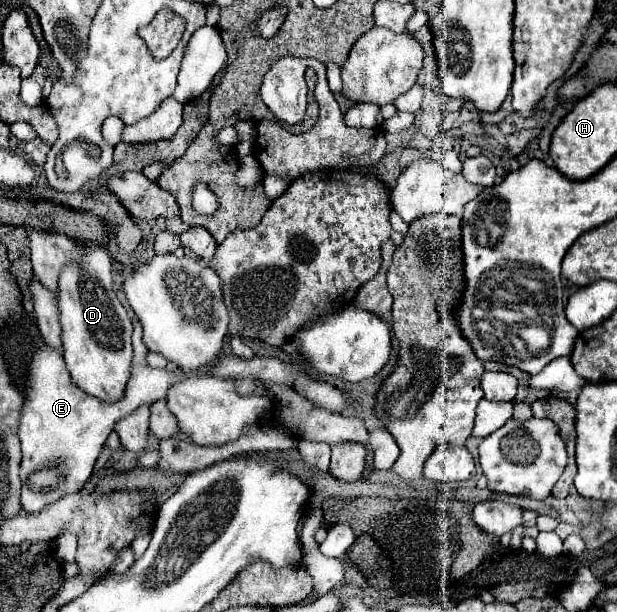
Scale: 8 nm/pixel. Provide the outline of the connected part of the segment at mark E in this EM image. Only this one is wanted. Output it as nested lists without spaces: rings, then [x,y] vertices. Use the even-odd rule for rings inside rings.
[[[135,318],[135,320],[133,320],[133,348],[135,348],[135,360],[133,360],[133,374],[131,374],[131,380],[129,380],[129,386],[127,386],[127,392],[125,392],[125,398],[123,398],[123,400],[121,400],[121,402],[115,402],[115,404],[107,404],[107,402],[101,402],[101,400],[99,400],[99,398],[93,398],[93,396],[89,396],[89,394],[85,394],[85,392],[83,392],[83,390],[79,390],[79,388],[77,388],[77,386],[75,386],[75,384],[73,384],[73,382],[71,382],[71,376],[69,376],[69,372],[67,372],[67,368],[65,368],[65,362],[63,362],[63,356],[61,356],[61,354],[59,354],[59,352],[57,352],[57,350],[53,350],[53,348],[49,348],[49,346],[43,346],[43,348],[39,348],[39,350],[37,350],[37,352],[35,352],[35,356],[33,356],[33,362],[31,362],[31,376],[29,376],[29,382],[27,382],[27,398],[25,398],[25,404],[23,404],[23,410],[21,410],[21,424],[19,424],[19,438],[21,438],[21,448],[23,448],[23,462],[21,462],[21,480],[23,480],[23,492],[21,492],[21,504],[23,504],[23,510],[27,510],[27,512],[31,512],[31,514],[37,514],[37,512],[41,512],[41,510],[43,510],[43,508],[45,508],[45,506],[49,506],[49,504],[53,504],[53,502],[57,502],[57,500],[59,500],[59,498],[63,498],[63,496],[67,496],[67,494],[71,494],[71,492],[79,492],[79,490],[81,490],[81,488],[83,488],[83,486],[85,486],[85,482],[87,482],[87,480],[89,480],[89,476],[91,476],[91,472],[93,472],[93,466],[95,466],[95,460],[97,460],[97,456],[99,456],[99,452],[101,452],[101,448],[103,448],[103,446],[105,446],[105,440],[107,440],[107,436],[109,436],[109,434],[111,434],[111,432],[113,432],[113,426],[115,426],[115,424],[117,424],[117,422],[119,422],[119,420],[121,420],[121,418],[125,418],[125,416],[127,416],[127,414],[131,414],[131,412],[133,412],[133,410],[137,410],[137,408],[139,408],[139,406],[141,406],[141,404],[151,404],[151,402],[155,402],[155,400],[161,400],[161,398],[165,398],[165,394],[167,394],[167,390],[169,390],[169,388],[171,388],[171,386],[173,386],[173,384],[175,384],[175,382],[177,382],[177,380],[181,380],[181,378],[183,378],[183,376],[187,376],[187,374],[185,374],[185,372],[183,372],[183,370],[173,370],[173,372],[169,372],[169,370],[155,370],[155,368],[153,368],[153,370],[151,370],[151,366],[147,366],[147,360],[145,360],[145,356],[147,356],[147,346],[145,346],[145,344],[143,344],[143,340],[141,340],[141,334],[143,334],[143,328],[141,328],[141,322],[139,322],[139,320],[137,320],[137,318]],[[43,474],[55,474],[55,476],[51,476],[51,478],[55,478],[55,480],[49,480],[49,484],[43,484],[43,482],[39,482],[39,478],[41,478],[41,476],[43,476]]]

